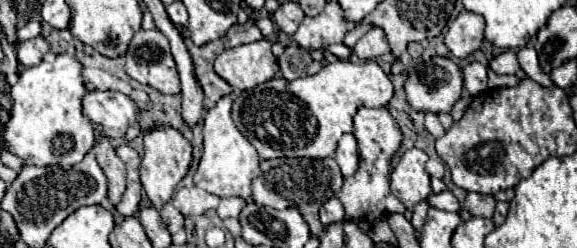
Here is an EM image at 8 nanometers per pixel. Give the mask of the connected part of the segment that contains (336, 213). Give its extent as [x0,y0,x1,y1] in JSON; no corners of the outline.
[320,197,344,225]

